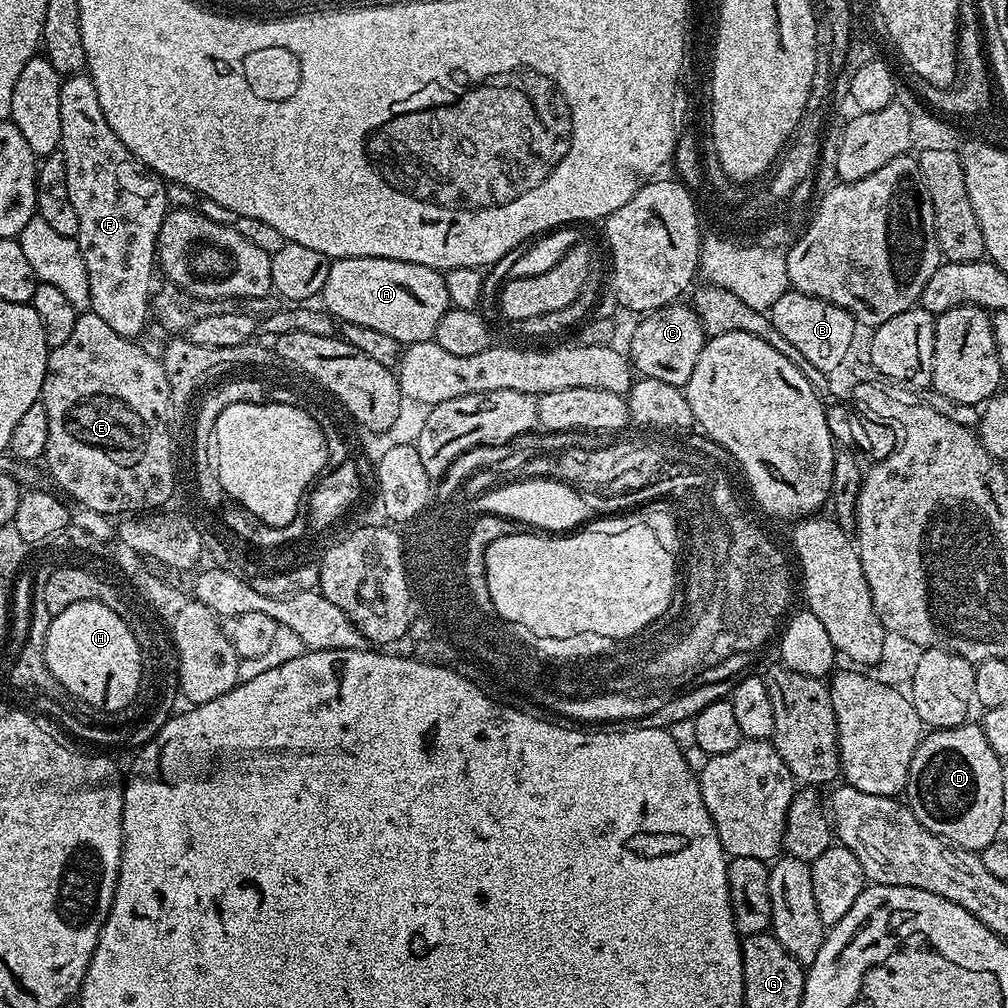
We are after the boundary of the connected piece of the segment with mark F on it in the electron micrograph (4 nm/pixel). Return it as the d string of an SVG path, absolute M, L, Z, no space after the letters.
M77 74L67 77L61 83L60 97L58 98L60 112L62 114L62 138L58 149L59 155L64 157L66 162L66 190L70 190L70 202L74 202L74 210L78 210L78 234L74 237L77 246L82 250L82 258L86 262L86 274L90 278L90 310L106 322L106 326L111 326L115 332L129 338L140 338L147 326L150 324L150 301L154 296L152 288L152 271L155 273L158 268L158 257L156 254L156 239L162 230L164 217L170 211L170 201L168 198L168 184L163 176L156 175L155 172L144 167L132 151L124 145L122 138L110 130L110 122L106 122L106 114L102 114L102 102L98 102L98 90L94 86L92 77L87 74Z

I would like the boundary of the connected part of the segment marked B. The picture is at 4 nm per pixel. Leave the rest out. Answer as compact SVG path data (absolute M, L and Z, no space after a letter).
M789 290L774 302L770 317L782 337L786 338L803 357L818 370L832 374L836 367L848 356L852 348L852 339L856 336L856 319L842 306L834 306L822 298Z

